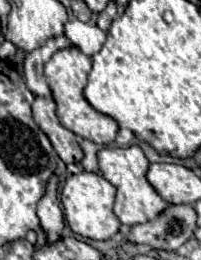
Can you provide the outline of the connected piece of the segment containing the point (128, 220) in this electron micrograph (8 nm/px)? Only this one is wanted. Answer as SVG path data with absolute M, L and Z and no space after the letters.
M132 145L128 149L118 149L118 147L102 149L98 153L98 163L100 163L102 175L118 189L114 213L120 219L120 223L134 227L138 223L146 223L150 219L156 219L168 207L168 203L158 195L158 191L154 191L154 187L146 179L146 171L148 171L150 163L138 145Z

